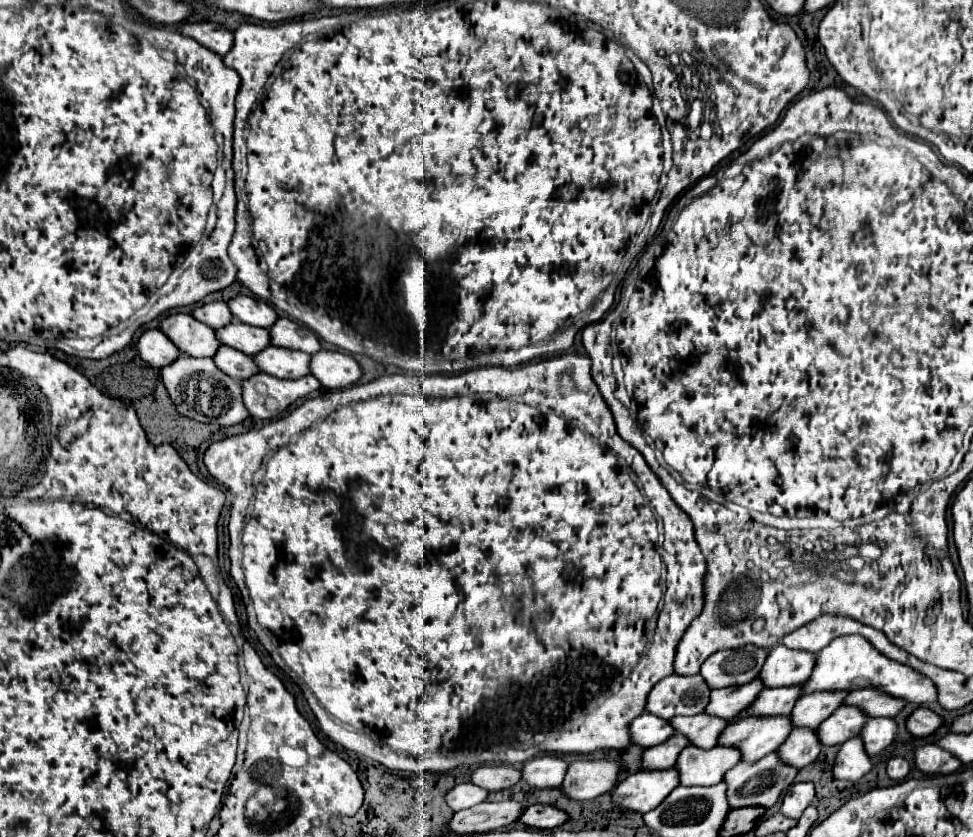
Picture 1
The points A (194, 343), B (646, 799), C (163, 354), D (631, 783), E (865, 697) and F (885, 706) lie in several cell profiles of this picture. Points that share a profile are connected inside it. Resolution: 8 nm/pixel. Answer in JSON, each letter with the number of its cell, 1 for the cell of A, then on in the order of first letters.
{"A":1,"B":2,"C":3,"D":2,"E":4,"F":4}

